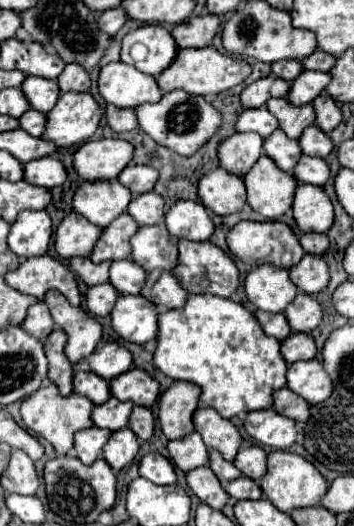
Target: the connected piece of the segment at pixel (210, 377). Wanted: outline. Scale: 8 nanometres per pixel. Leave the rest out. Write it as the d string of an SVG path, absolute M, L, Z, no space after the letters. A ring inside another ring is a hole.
M190 295L182 309L170 309L158 317L158 347L154 351L154 365L168 377L178 381L192 381L202 389L200 403L216 409L224 419L274 405L274 391L286 387L288 363L280 353L280 341L268 337L256 315L246 311L242 303L214 295Z

